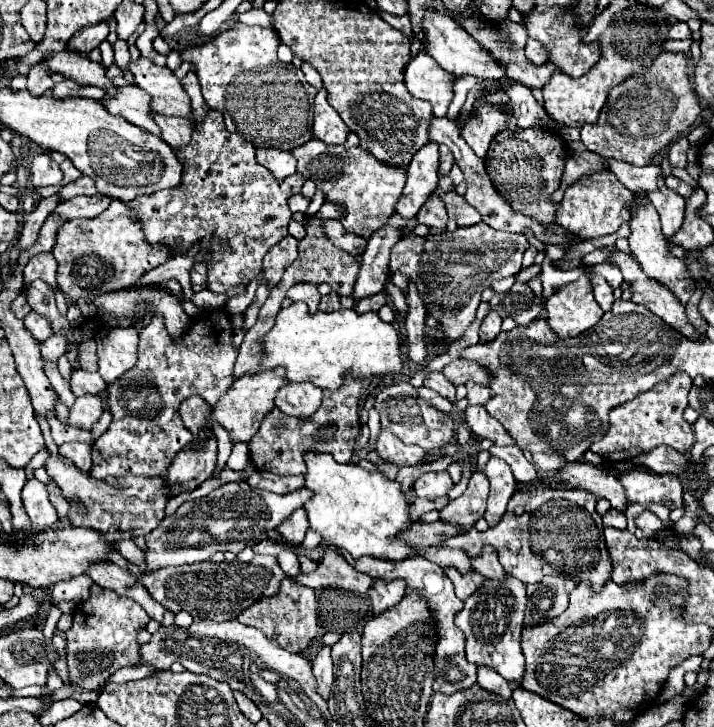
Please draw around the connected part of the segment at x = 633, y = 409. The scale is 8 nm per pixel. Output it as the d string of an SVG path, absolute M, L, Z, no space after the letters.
M674 373L670 379L656 383L650 391L636 395L610 413L610 429L602 441L592 443L590 451L600 455L604 461L630 461L640 453L648 453L658 445L668 445L680 453L686 453L694 445L692 427L684 421L682 413L688 407L688 391L692 379L684 373Z

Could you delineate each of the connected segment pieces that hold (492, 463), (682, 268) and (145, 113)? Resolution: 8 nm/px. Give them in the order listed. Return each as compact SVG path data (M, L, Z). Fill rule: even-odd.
M490 457L482 473L490 481L490 495L488 495L488 507L486 507L484 519L488 521L490 527L494 527L506 513L506 505L516 489L516 479L508 463L504 463L498 457Z
M636 193L636 199L634 199L634 213L632 213L632 219L630 219L632 233L630 233L630 237L628 237L630 249L632 249L632 253L636 255L640 267L644 269L644 273L646 273L650 279L658 281L660 285L664 285L666 289L670 289L670 291L678 297L678 301L686 305L688 299L692 297L694 289L696 289L696 283L694 283L692 275L690 275L688 269L686 269L686 261L684 261L684 259L678 259L678 257L674 257L674 255L670 253L668 241L666 241L666 237L664 237L662 231L660 231L658 215L652 211L652 207L648 207L648 205L644 207L644 205L640 203L642 197L644 197L644 193Z
M130 85L118 87L118 93L114 97L106 93L100 99L100 103L110 115L120 115L130 123L142 127L144 131L152 135L160 135L160 129L156 127L156 123L152 123L152 117L150 117L148 95L144 95L144 91L140 91L138 87L130 87Z

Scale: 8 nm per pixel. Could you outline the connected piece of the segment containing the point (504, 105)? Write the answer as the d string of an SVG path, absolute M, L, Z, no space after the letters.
M498 91L494 95L488 95L488 99L484 99L486 103L476 105L476 113L468 119L468 123L462 129L462 139L470 145L470 149L478 155L478 157L486 157L486 151L492 143L492 139L504 131L516 131L516 117L512 115L510 107L508 107L508 95Z

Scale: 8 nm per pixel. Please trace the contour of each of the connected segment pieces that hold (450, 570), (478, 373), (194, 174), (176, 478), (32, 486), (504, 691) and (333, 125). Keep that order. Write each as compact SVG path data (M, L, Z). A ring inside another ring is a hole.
M446 567L444 573L448 575L448 579L454 583L454 589L456 589L456 595L464 601L472 591L476 591L476 585L472 581L470 575L460 575L456 567Z
M460 359L452 361L450 365L446 365L442 369L442 373L446 375L446 379L452 383L452 385L464 385L466 381L476 381L476 383L484 383L488 385L490 383L490 375L488 371L484 371L482 367L476 367L476 363L464 363Z
M208 109L202 123L194 121L192 139L188 145L176 149L176 157L184 165L180 185L136 197L128 203L128 207L136 211L136 219L142 223L146 243L152 247L168 247L170 257L188 253L194 243L200 243L200 261L208 265L208 289L214 293L224 293L228 299L242 295L250 279L262 271L262 259L268 249L288 235L288 223L292 219L288 199L300 193L304 175L294 173L282 181L276 179L256 161L256 147L240 139L240 135L226 131L220 111L214 109Z
M216 439L204 447L204 451L196 451L196 443L188 449L180 451L176 459L172 459L168 473L164 475L164 483L170 489L170 495L180 495L194 491L200 483L204 483L216 467Z
M30 479L24 485L24 489L22 489L22 501L24 501L26 513L28 513L34 529L52 527L58 521L56 509L52 507L52 503L48 499L48 491L46 491L46 487L40 481Z
M478 667L478 685L484 687L486 691L492 691L496 695L502 695L502 697L512 697L512 691L516 687L520 687L520 683L514 683L514 681L506 681L496 669L492 667Z
M324 89L318 91L314 101L314 137L328 145L342 145L348 137L348 127L336 113L336 109L328 103L328 95Z

